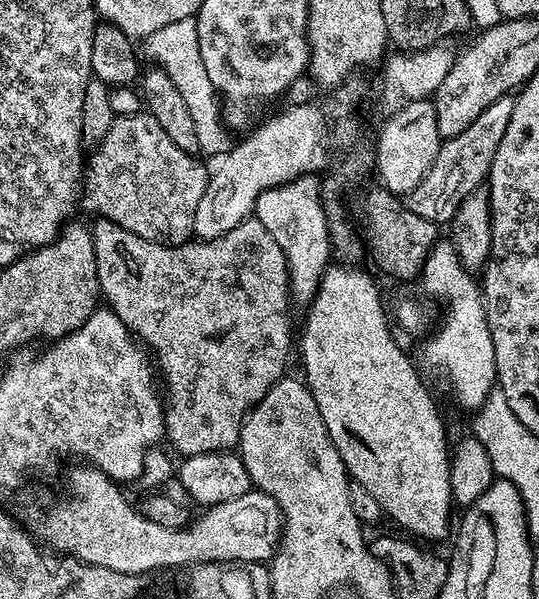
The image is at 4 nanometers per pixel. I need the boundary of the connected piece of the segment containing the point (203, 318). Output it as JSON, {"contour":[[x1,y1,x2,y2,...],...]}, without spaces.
{"contour":[[106,219,96,222,93,236,99,261,99,292,106,308,113,310,153,354,165,390,165,437,171,440,170,448,183,459,234,450,247,414,288,372,287,356,293,353,293,302,281,247,254,219,211,241,188,239,181,245,141,239,141,235,133,235,133,231]]}

